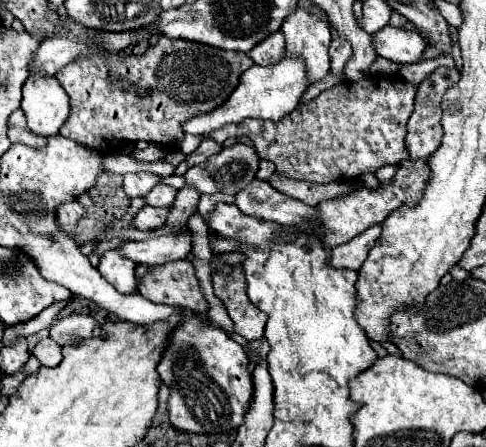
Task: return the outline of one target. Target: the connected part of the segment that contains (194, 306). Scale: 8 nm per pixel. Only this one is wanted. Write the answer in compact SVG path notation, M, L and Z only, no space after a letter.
M186 259L150 267L150 271L142 277L138 291L154 303L174 305L204 315L210 309L198 285L194 265Z

